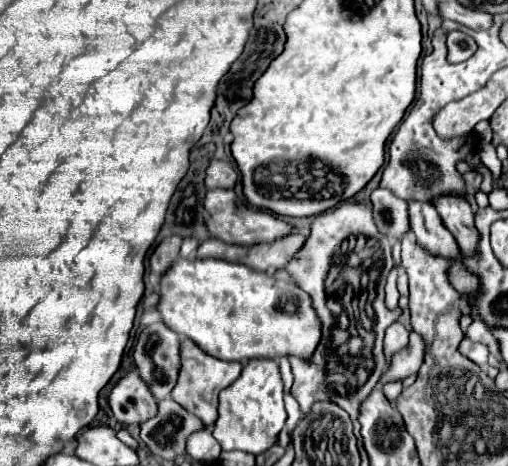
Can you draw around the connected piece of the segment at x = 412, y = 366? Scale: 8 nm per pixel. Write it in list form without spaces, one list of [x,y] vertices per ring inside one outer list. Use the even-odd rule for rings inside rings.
[[[412,330],[408,346],[404,350],[400,350],[398,354],[394,354],[390,368],[380,378],[380,384],[392,382],[392,380],[404,380],[412,374],[418,374],[418,370],[422,366],[424,352],[426,352],[426,342],[422,342],[422,336]]]

